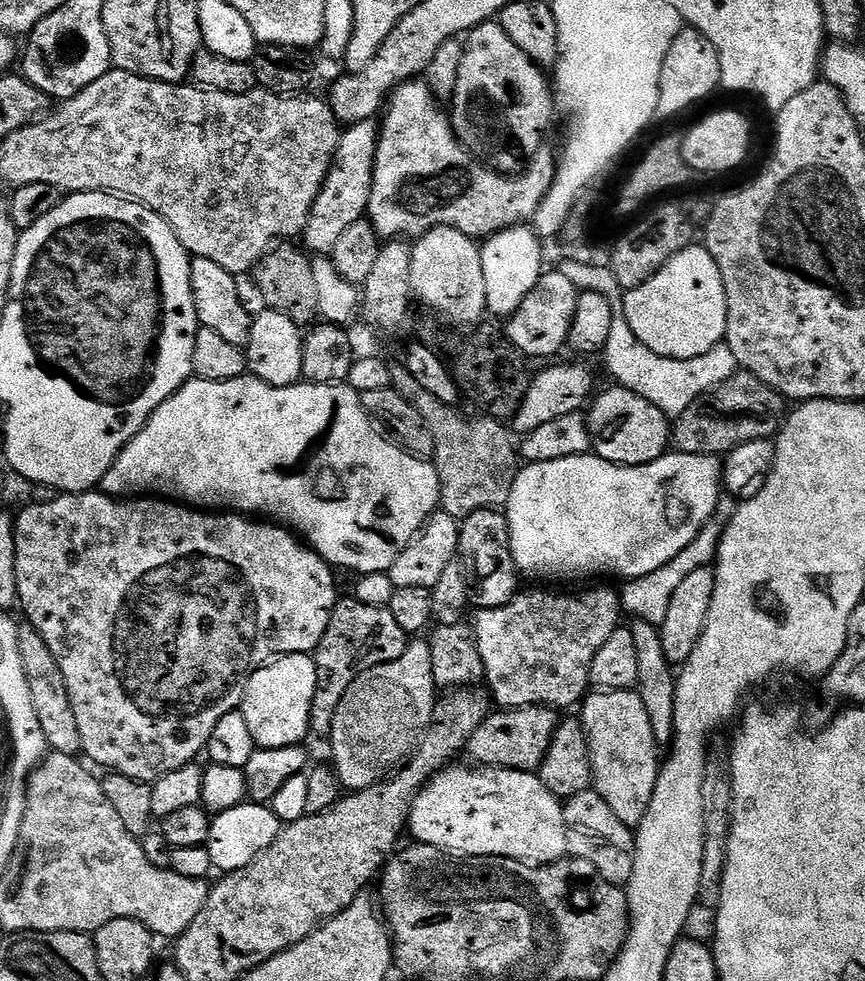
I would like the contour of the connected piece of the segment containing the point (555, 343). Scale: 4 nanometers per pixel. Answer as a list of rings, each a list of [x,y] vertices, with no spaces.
[[[556,270],[545,271],[540,277],[540,281],[522,298],[522,306],[514,310],[512,316],[507,317],[506,335],[517,352],[525,358],[533,356],[540,362],[548,362],[560,351],[565,351],[570,334],[570,322],[574,322],[574,306],[578,306],[580,292],[565,275]]]

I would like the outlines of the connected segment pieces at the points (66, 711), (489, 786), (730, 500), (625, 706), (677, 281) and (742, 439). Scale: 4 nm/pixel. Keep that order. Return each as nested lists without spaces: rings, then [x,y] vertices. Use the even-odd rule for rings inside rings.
[[[26,622],[19,625],[16,637],[22,670],[26,674],[26,686],[30,686],[34,718],[38,718],[38,726],[42,726],[42,734],[49,749],[67,756],[76,756],[80,752],[78,724],[74,722],[74,710],[70,710],[70,694],[66,694],[66,681],[62,678],[62,670],[58,670],[58,662],[54,662],[54,654],[50,654],[46,642],[42,642],[42,634],[38,634],[38,630]]]
[[[467,766],[443,768],[424,787],[408,811],[407,831],[417,844],[434,846],[454,856],[497,856],[523,864],[543,866],[563,861],[569,855],[568,831],[564,821],[564,805],[546,786],[536,772],[519,772],[509,768]]]
[[[721,495],[719,504],[716,507],[713,519],[708,521],[706,527],[699,532],[698,538],[686,546],[685,550],[678,554],[677,558],[672,559],[666,566],[659,567],[653,574],[644,575],[640,579],[627,581],[620,589],[621,609],[633,619],[642,620],[648,624],[659,625],[663,618],[666,618],[667,607],[670,606],[671,595],[679,587],[679,583],[691,575],[693,571],[709,567],[714,561],[717,546],[720,544],[724,528],[730,518],[736,513],[737,499],[730,495]]]
[[[593,691],[579,705],[578,719],[584,724],[588,739],[592,788],[618,814],[618,819],[634,830],[646,818],[646,810],[650,810],[662,763],[661,757],[656,757],[658,745],[640,693]]]
[[[690,246],[682,250],[682,254],[674,254],[666,266],[654,278],[650,278],[642,286],[629,288],[624,292],[626,322],[630,330],[654,354],[662,354],[666,358],[698,358],[706,354],[706,350],[714,350],[724,339],[726,330],[726,286],[722,286],[722,274],[717,263],[704,246]]]
[[[738,370],[712,392],[700,396],[671,421],[671,447],[682,454],[723,457],[746,442],[775,437],[786,416],[786,401],[754,374]]]

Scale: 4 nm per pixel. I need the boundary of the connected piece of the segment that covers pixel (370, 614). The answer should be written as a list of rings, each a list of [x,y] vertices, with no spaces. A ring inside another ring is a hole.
[[[355,598],[341,599],[314,653],[316,689],[314,702],[310,706],[311,735],[331,737],[334,710],[338,710],[338,702],[342,702],[346,690],[350,690],[350,682],[366,674],[366,670],[374,670],[374,666],[402,658],[409,643],[410,637],[404,633],[402,626],[398,626],[398,621],[394,619],[394,614],[390,614],[387,606],[363,604]]]

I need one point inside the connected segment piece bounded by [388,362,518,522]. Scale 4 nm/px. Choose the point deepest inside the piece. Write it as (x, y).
(476, 462)

